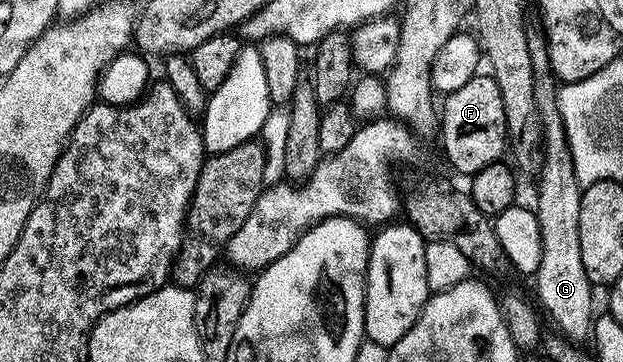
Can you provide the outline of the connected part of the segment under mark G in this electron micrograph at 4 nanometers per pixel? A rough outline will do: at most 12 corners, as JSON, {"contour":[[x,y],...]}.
{"contour":[[527,27],[542,119],[539,300],[589,341],[595,289],[580,258],[580,198],[541,27]]}

